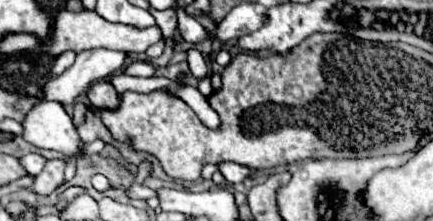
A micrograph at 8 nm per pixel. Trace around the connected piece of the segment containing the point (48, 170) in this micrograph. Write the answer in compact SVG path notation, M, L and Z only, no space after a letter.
M64 159L46 161L44 169L38 175L34 175L34 181L28 189L36 195L50 195L64 181L64 169L66 169Z

